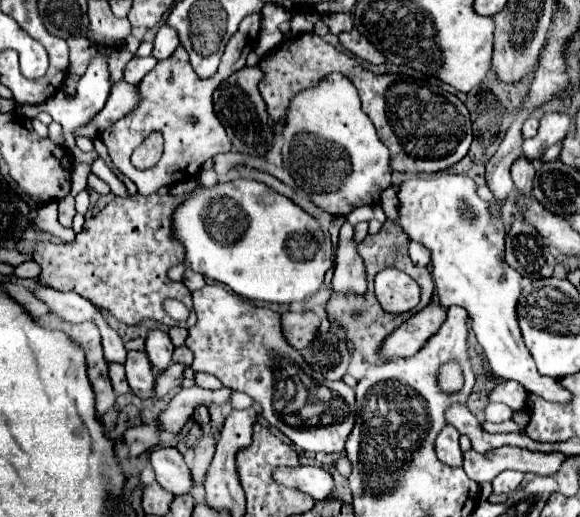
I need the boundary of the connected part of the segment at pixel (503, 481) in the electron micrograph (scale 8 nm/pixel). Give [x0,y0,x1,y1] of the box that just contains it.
[492,470,524,496]

